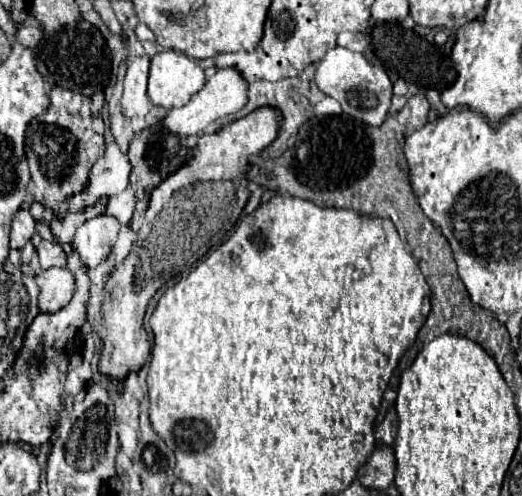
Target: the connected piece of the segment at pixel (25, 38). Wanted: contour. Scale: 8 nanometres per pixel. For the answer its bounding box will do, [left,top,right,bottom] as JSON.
[17,26,43,48]

